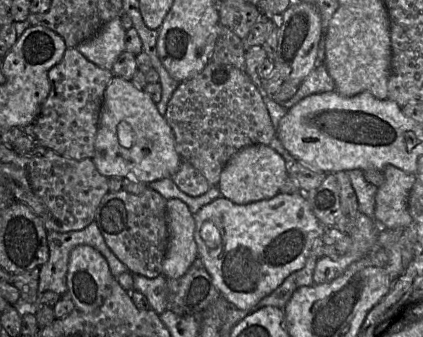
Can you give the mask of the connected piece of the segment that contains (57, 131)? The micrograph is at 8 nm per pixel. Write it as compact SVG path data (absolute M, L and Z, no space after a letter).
M67 48L62 60L48 72L50 93L35 119L36 139L48 150L53 150L65 158L92 159L104 93L113 77L114 74L111 70L103 69L90 62L78 49Z

